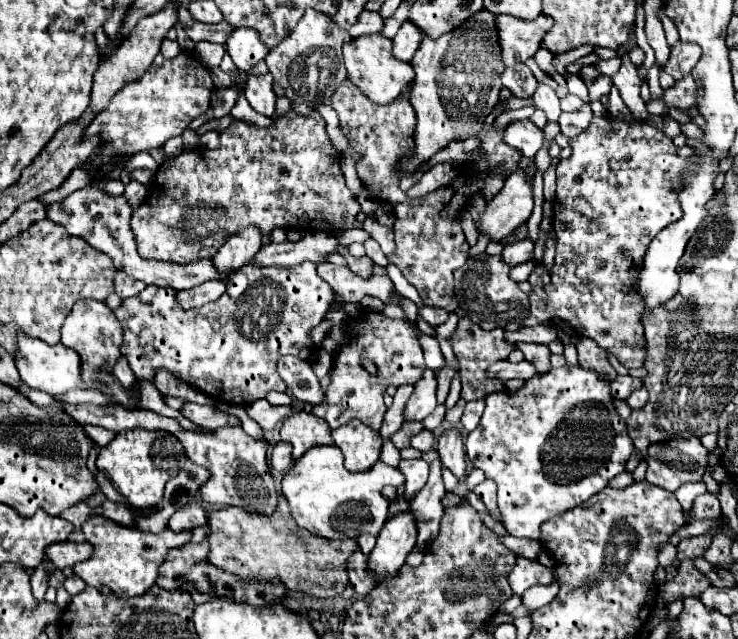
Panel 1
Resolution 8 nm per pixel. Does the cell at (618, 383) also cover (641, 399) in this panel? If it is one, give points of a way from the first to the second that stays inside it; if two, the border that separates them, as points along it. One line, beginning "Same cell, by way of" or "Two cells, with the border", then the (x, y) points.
Two cells, with the border (626, 400), (629, 398), (629, 395), (633, 394), (633, 391), (636, 391), (638, 388), (644, 387)

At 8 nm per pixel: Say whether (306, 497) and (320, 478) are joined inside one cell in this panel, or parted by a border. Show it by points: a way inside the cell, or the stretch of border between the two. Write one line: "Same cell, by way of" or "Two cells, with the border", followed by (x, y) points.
Same cell, by way of (310, 487)

